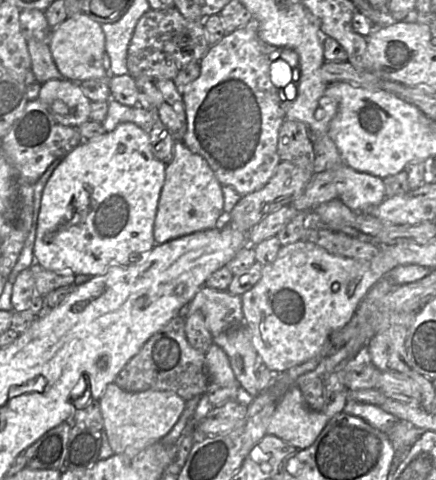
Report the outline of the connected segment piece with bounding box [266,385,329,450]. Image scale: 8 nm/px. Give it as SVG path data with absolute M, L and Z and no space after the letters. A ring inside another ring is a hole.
M297 385L278 401L266 434L276 436L297 450L309 447L326 426L328 416L310 409Z

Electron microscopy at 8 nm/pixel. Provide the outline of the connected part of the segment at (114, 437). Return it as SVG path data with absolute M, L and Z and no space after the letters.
M109 383L99 399L103 428L114 454L138 452L158 442L178 421L186 401L172 391L128 392Z

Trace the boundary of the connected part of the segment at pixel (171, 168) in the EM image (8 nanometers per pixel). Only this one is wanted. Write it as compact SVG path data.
M182 141L174 144L174 156L166 165L165 181L154 222L154 240L163 244L198 231L214 228L224 218L222 184L200 155L193 153Z

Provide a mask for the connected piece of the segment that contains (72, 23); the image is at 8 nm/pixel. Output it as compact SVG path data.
M84 13L68 17L55 27L48 40L53 60L63 78L81 83L90 78L108 80L113 75L108 74L103 67L105 51L105 34L102 25Z

